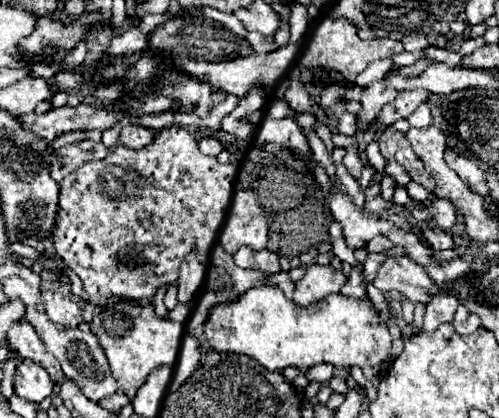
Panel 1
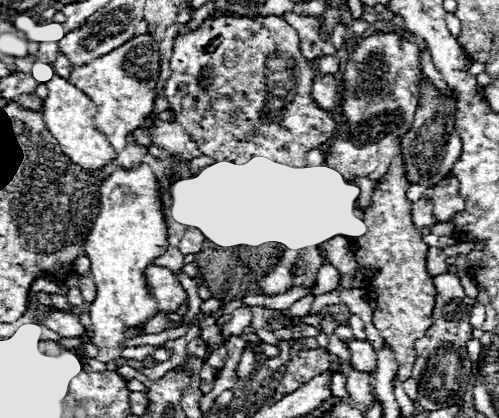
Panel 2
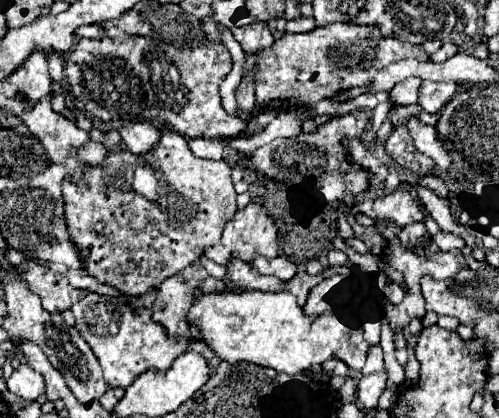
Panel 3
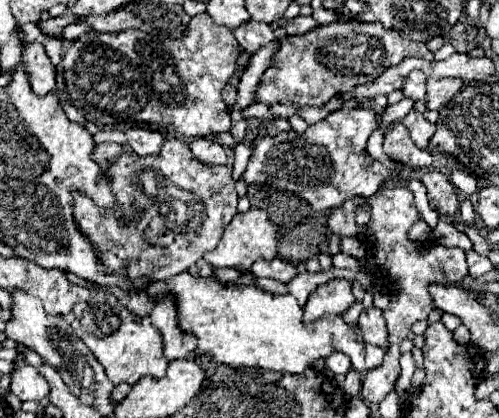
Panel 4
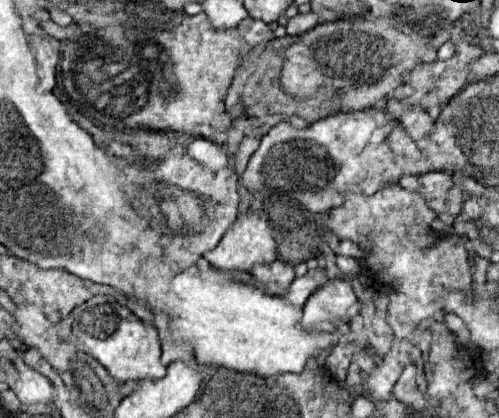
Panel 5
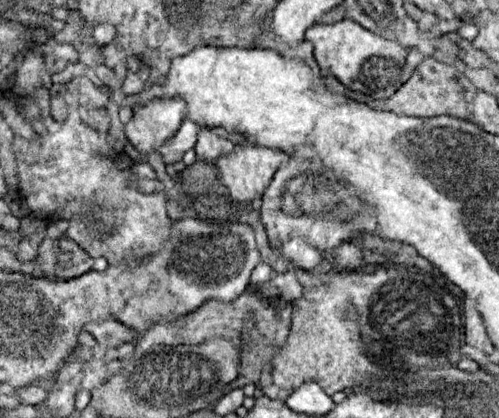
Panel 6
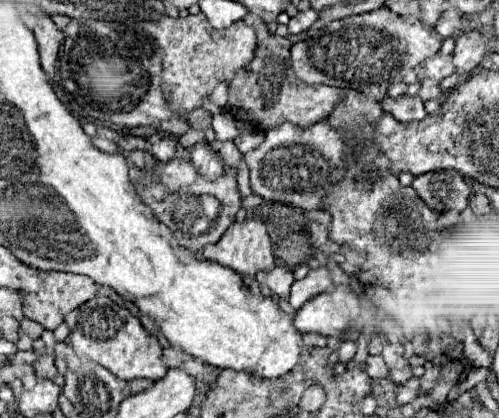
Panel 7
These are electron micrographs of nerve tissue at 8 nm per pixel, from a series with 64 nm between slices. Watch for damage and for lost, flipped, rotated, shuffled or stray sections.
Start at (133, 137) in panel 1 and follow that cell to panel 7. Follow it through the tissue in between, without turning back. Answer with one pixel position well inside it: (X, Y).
(166, 151)

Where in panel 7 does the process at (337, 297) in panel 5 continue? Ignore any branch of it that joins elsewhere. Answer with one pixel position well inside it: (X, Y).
(330, 315)

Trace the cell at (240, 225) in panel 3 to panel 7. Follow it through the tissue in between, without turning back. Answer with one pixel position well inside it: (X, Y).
(245, 247)

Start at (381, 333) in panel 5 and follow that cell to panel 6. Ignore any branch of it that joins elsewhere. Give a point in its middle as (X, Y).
(90, 96)

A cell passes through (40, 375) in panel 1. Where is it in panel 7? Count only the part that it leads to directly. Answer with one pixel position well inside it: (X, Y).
(43, 401)

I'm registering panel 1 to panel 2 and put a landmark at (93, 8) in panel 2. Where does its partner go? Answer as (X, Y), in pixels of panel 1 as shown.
(59, 371)

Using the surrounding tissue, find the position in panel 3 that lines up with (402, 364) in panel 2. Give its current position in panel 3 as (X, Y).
(404, 56)

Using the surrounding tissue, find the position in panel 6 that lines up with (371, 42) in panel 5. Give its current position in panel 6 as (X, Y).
(158, 394)

